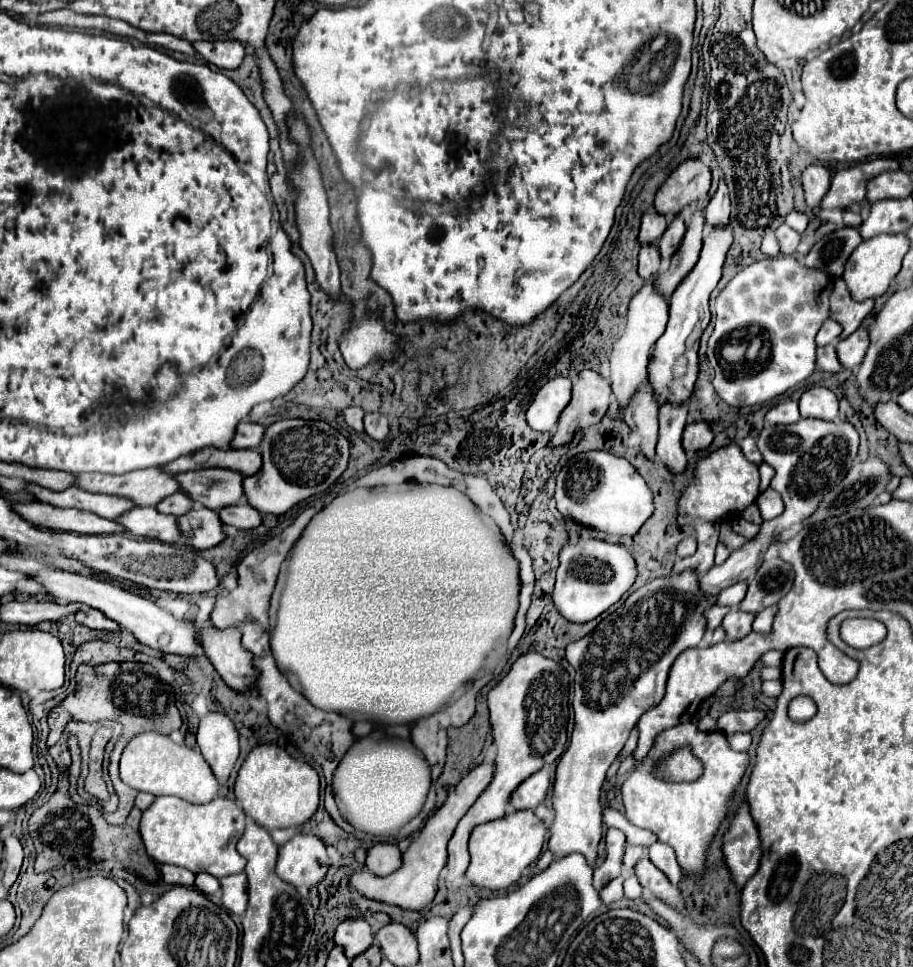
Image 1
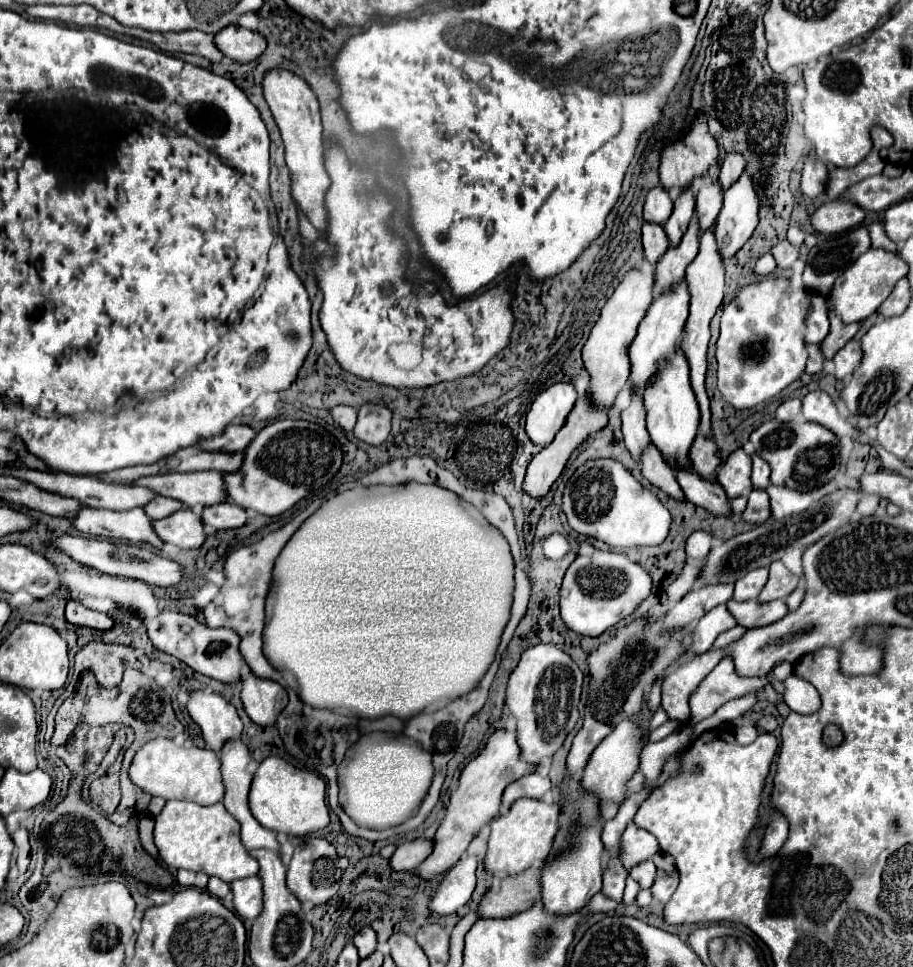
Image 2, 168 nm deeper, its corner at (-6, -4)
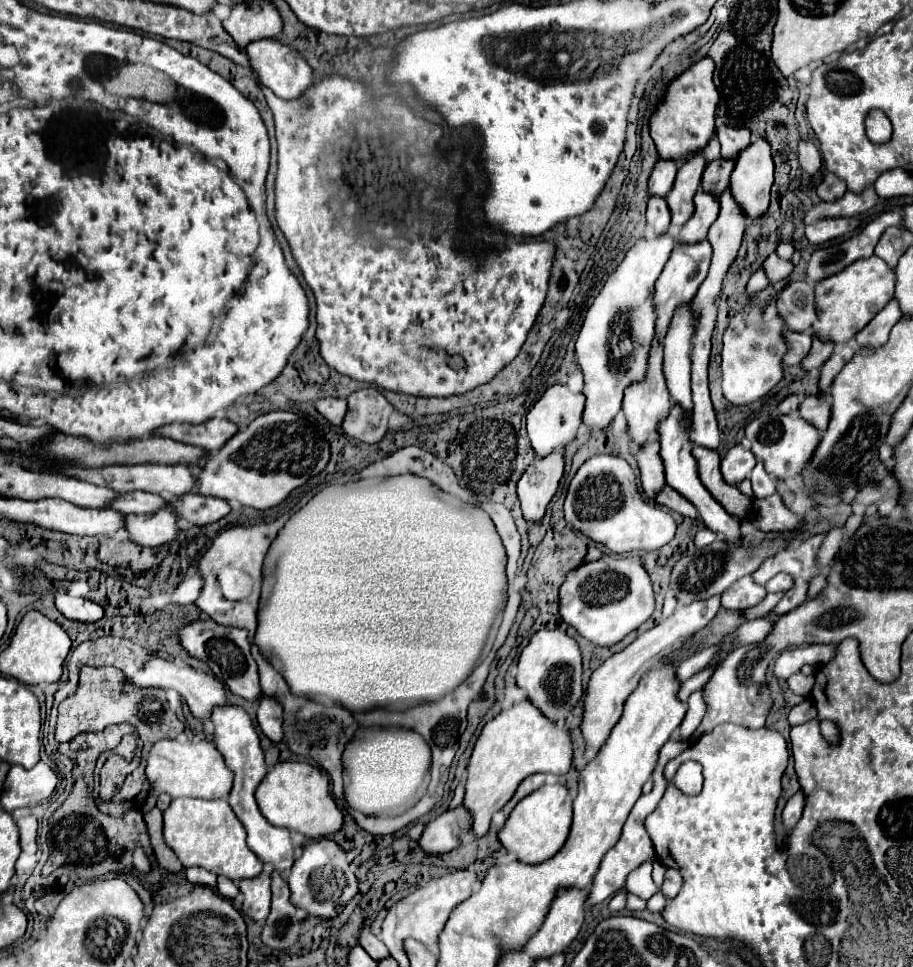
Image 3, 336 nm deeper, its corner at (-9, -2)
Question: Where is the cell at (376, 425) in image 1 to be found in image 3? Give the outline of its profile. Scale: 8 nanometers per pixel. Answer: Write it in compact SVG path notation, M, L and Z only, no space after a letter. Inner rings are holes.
M362 388L352 392L346 402L348 412L342 422L344 432L366 444L380 442L388 430L388 416L394 410L382 392L376 388Z

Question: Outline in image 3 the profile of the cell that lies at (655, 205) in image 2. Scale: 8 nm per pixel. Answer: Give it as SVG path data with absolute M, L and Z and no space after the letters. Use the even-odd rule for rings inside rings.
M658 160L652 174L650 174L650 182L648 182L648 190L650 196L666 196L672 186L674 186L674 178L676 178L678 166L672 160Z

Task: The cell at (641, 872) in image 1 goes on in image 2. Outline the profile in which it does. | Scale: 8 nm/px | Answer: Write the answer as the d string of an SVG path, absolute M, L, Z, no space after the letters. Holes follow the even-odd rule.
M657 870L657 876L655 876L655 882L651 886L651 892L653 892L653 898L657 898L659 902L669 902L673 892L677 890L677 872L673 874L667 874L663 870Z

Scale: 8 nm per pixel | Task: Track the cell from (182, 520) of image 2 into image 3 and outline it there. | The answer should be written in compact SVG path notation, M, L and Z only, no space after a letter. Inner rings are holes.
M160 508L152 514L126 514L124 530L130 540L140 546L160 546L172 542L178 534L176 516L168 508Z

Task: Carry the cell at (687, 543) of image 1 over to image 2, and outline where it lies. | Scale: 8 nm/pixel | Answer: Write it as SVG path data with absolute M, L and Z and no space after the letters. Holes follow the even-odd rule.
M695 532L689 540L687 540L687 558L691 560L703 560L709 550L711 550L711 542L713 542L713 536L707 534L707 532Z

